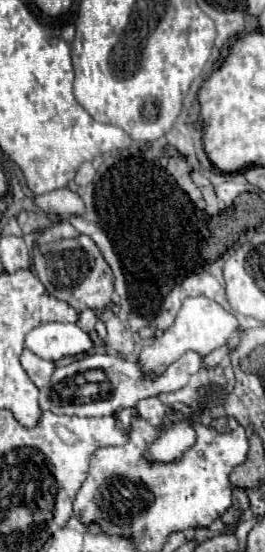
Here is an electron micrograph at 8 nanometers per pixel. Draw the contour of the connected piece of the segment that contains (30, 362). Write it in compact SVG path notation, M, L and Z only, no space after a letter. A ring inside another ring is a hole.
M24 349L22 351L22 367L26 369L26 373L34 381L34 385L40 389L40 387L44 387L50 381L52 373L56 369L56 363L40 359L38 355L30 353L30 349Z

